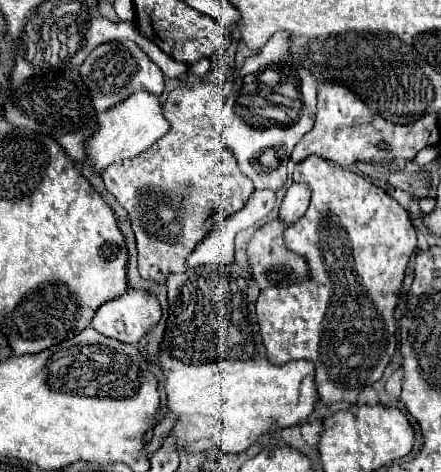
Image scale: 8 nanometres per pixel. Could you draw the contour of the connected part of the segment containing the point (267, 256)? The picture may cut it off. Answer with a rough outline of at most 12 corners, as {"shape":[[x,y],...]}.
{"shape":[[279,219],[247,245],[259,289],[309,279],[307,261],[287,249]]}

